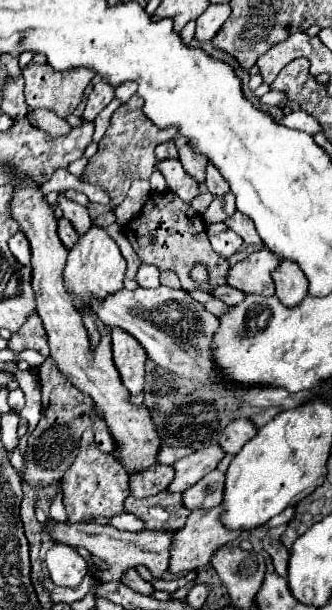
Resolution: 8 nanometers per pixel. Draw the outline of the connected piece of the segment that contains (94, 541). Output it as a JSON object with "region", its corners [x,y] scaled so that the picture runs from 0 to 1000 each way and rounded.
{"region":[[[166,856],[166,859],[142,859],[136,872],[166,885],[166,889],[190,889],[208,895],[250,895],[262,898],[274,908],[298,911],[316,925],[322,934],[301,934],[289,946],[307,954],[331,954],[361,951],[364,943],[413,928],[413,925],[437,925],[455,941],[467,948],[485,948],[491,938],[503,934],[503,921],[509,921],[509,882],[521,875],[473,875],[461,869],[419,869],[419,872],[370,872],[352,869],[340,862],[298,862],[298,859],[190,859],[190,856]]]}

